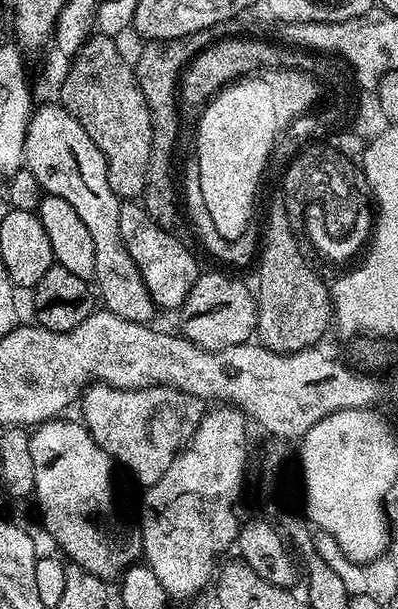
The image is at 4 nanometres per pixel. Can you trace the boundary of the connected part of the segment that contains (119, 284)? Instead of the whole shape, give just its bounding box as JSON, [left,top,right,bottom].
[24,105,158,323]

